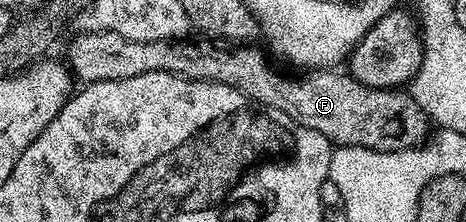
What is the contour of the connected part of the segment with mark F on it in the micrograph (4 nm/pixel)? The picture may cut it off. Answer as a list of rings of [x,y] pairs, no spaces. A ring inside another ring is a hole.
[[[83,32],[71,44],[71,49],[65,55],[74,79],[92,84],[102,80],[120,80],[133,78],[137,74],[150,72],[172,72],[184,76],[186,80],[212,80],[225,86],[233,86],[241,90],[256,104],[264,108],[276,108],[289,118],[293,118],[301,126],[309,126],[309,130],[317,130],[332,145],[345,148],[368,148],[378,152],[396,152],[402,148],[416,147],[428,139],[427,124],[429,117],[421,110],[421,106],[410,91],[393,88],[366,88],[361,82],[343,70],[311,70],[303,76],[282,76],[273,65],[267,61],[268,53],[255,46],[228,46],[211,38],[176,38],[174,40],[158,40],[157,42],[139,42],[130,40],[116,32]]]

